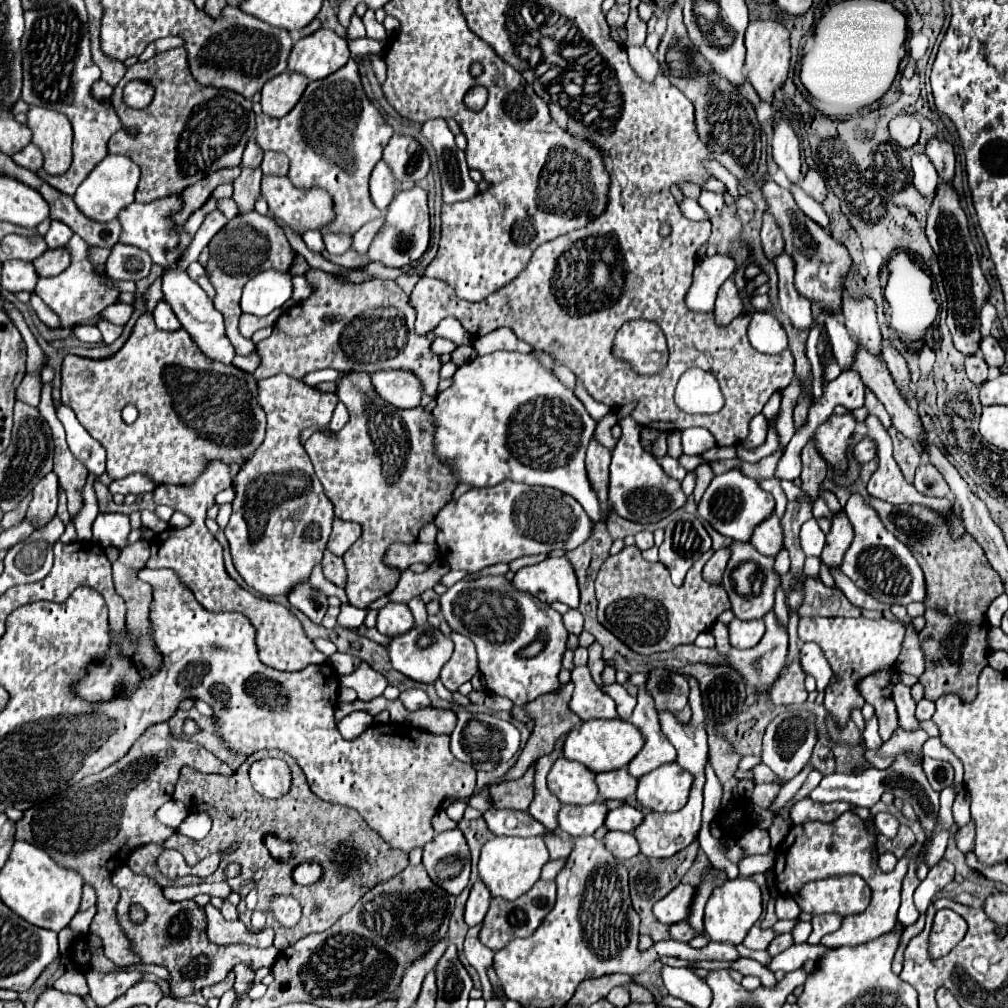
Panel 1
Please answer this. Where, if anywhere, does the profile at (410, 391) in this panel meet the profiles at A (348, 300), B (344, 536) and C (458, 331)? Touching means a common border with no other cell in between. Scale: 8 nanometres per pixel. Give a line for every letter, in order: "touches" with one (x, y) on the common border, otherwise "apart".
A: touches (407, 371)
B: apart
C: apart

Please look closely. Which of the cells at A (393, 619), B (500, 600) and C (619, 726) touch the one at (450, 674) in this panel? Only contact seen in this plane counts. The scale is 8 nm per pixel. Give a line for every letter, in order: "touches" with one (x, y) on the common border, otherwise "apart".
A: apart
B: touches (474, 646)
C: apart

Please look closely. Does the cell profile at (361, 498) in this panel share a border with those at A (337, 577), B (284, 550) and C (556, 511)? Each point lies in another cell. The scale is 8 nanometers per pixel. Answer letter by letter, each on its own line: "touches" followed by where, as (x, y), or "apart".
A: touches (345, 570)
B: touches (319, 480)
C: touches (440, 509)

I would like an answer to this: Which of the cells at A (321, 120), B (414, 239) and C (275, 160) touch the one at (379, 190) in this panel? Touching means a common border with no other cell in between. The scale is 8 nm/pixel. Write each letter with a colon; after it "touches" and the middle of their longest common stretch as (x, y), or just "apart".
A: touches (369, 190)
B: touches (391, 200)
C: apart

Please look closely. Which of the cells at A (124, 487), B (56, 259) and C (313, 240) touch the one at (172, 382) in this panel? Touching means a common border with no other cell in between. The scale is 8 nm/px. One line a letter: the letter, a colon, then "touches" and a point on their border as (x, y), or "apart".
A: touches (137, 472)
B: apart
C: apart

